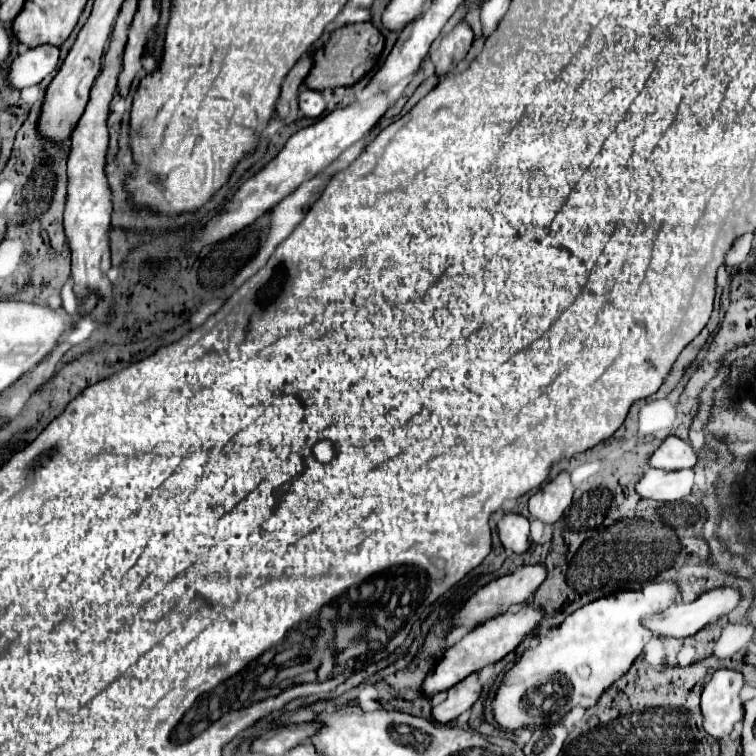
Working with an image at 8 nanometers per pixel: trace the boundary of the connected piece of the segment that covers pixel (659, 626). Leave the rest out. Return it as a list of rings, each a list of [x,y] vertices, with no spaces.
[[[718,587],[702,593],[688,605],[670,605],[660,615],[644,619],[644,627],[664,637],[688,637],[702,627],[716,623],[724,613],[730,613],[740,601],[740,593],[732,587]]]

